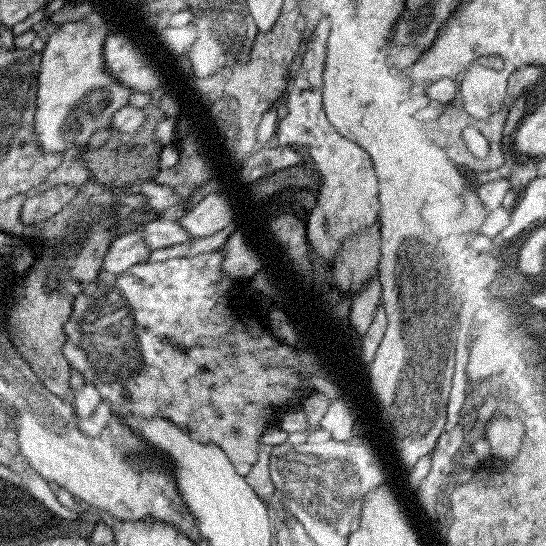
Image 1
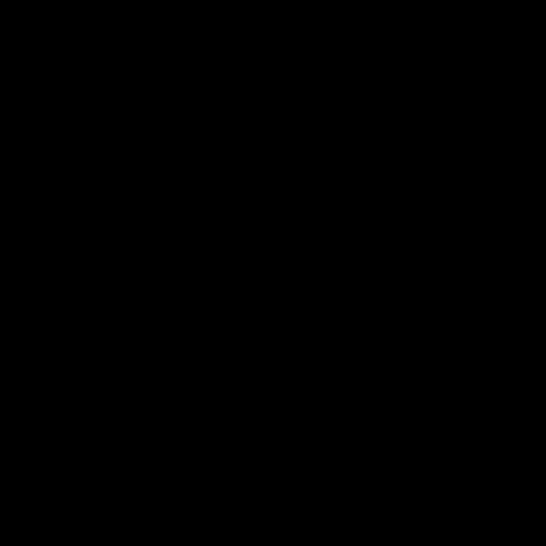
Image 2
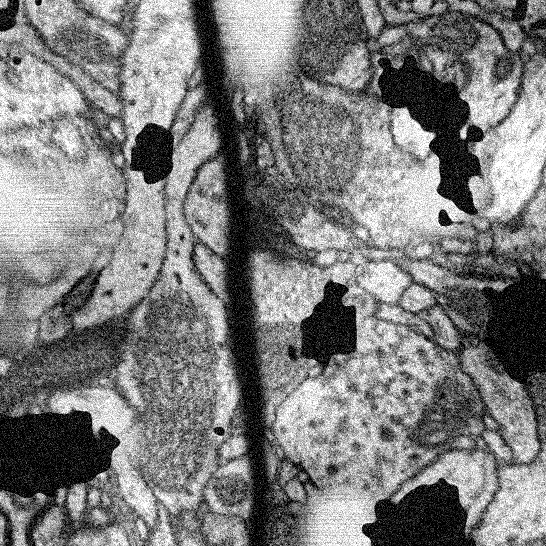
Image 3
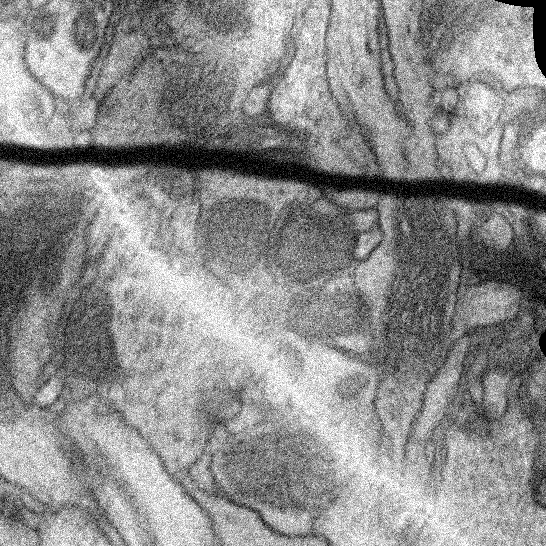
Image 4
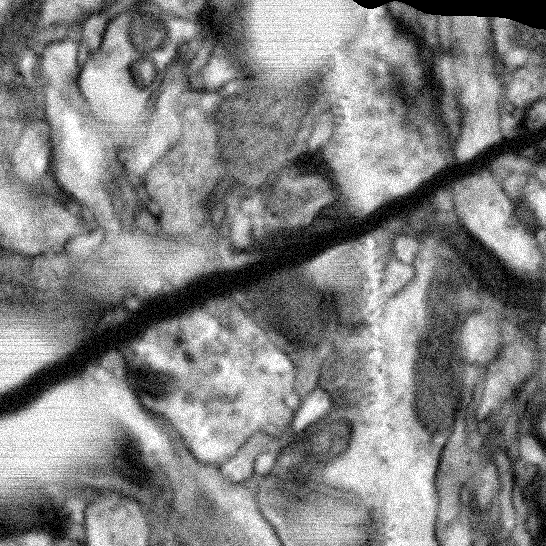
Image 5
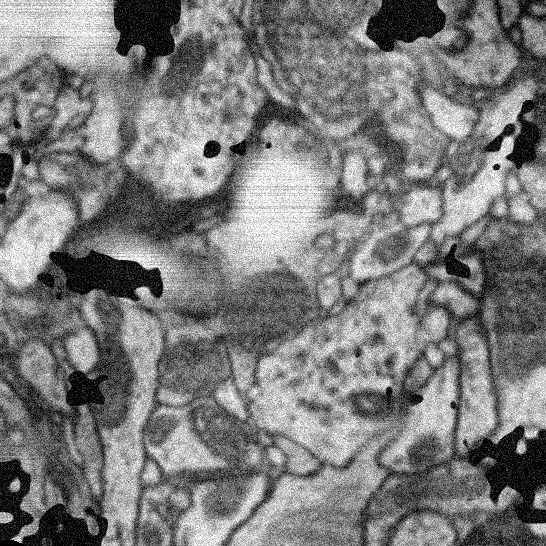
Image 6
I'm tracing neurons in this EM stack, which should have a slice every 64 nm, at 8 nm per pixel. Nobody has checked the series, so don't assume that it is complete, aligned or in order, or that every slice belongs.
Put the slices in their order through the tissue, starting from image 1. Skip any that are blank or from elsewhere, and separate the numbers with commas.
1, 4, 3, 5, 6

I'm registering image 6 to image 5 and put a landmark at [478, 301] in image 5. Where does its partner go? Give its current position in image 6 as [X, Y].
[73, 316]

